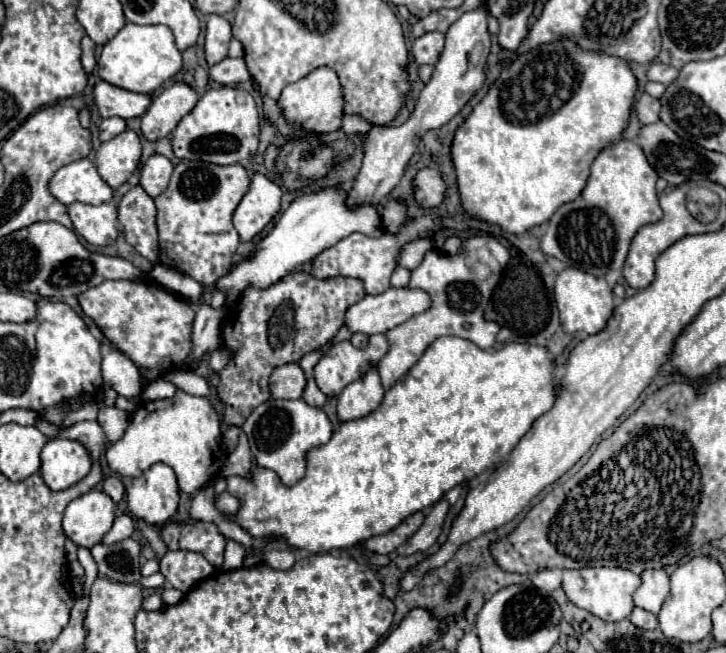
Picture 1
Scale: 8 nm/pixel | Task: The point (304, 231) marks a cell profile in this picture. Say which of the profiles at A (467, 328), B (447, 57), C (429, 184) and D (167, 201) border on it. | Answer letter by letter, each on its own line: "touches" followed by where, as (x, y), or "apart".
A: apart
B: touches (358, 205)
C: apart
D: touches (226, 273)

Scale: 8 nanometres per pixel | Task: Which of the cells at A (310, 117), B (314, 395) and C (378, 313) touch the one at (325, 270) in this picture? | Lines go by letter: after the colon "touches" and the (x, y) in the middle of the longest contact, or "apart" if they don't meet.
A: apart
B: apart
C: touches (377, 294)

